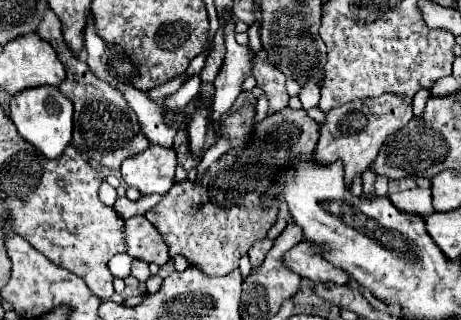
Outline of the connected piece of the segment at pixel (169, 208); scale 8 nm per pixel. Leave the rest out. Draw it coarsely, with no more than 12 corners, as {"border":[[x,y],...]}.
{"border":[[284,108],[146,220],[170,256],[232,272],[276,222],[260,196],[312,156],[320,124]]}

